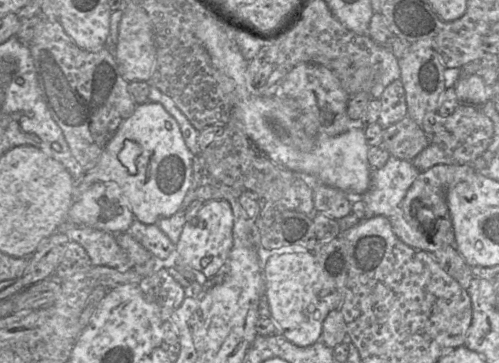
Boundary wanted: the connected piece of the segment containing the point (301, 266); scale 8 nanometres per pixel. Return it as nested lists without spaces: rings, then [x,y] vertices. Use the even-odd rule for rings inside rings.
[[[312,252],[273,254],[263,265],[264,296],[267,298],[273,321],[281,330],[281,335],[299,347],[310,346],[321,340],[322,324],[334,309],[334,295],[327,286],[327,275],[319,266]]]

